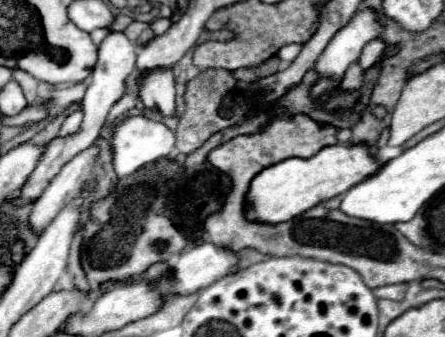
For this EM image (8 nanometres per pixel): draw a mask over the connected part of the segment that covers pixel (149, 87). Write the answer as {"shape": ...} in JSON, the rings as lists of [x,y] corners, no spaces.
{"shape":[[[163,71],[163,75],[147,75],[147,79],[143,79],[141,101],[145,103],[145,107],[153,111],[159,111],[165,117],[173,117],[175,115],[173,73]]]}

